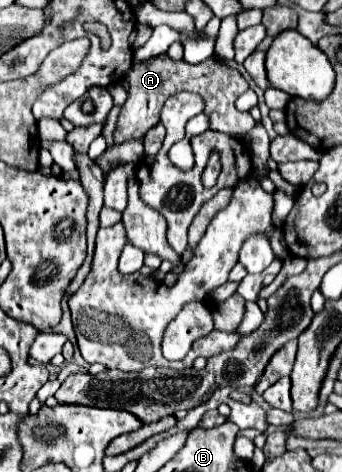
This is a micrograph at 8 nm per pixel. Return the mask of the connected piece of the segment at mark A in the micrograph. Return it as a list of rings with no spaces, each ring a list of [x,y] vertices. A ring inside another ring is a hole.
[[[159,54],[147,60],[135,60],[133,66],[125,74],[125,82],[129,84],[129,96],[127,102],[121,106],[119,122],[113,132],[115,142],[125,142],[129,138],[143,138],[145,132],[159,124],[159,112],[165,104],[165,100],[175,92],[195,92],[205,102],[205,116],[209,118],[209,124],[215,126],[217,132],[243,138],[253,126],[255,120],[249,112],[241,112],[235,108],[235,100],[239,94],[243,94],[249,84],[239,74],[239,70],[223,64],[219,58],[209,56],[207,60],[199,64],[189,64],[185,60],[173,60],[169,54]]]

